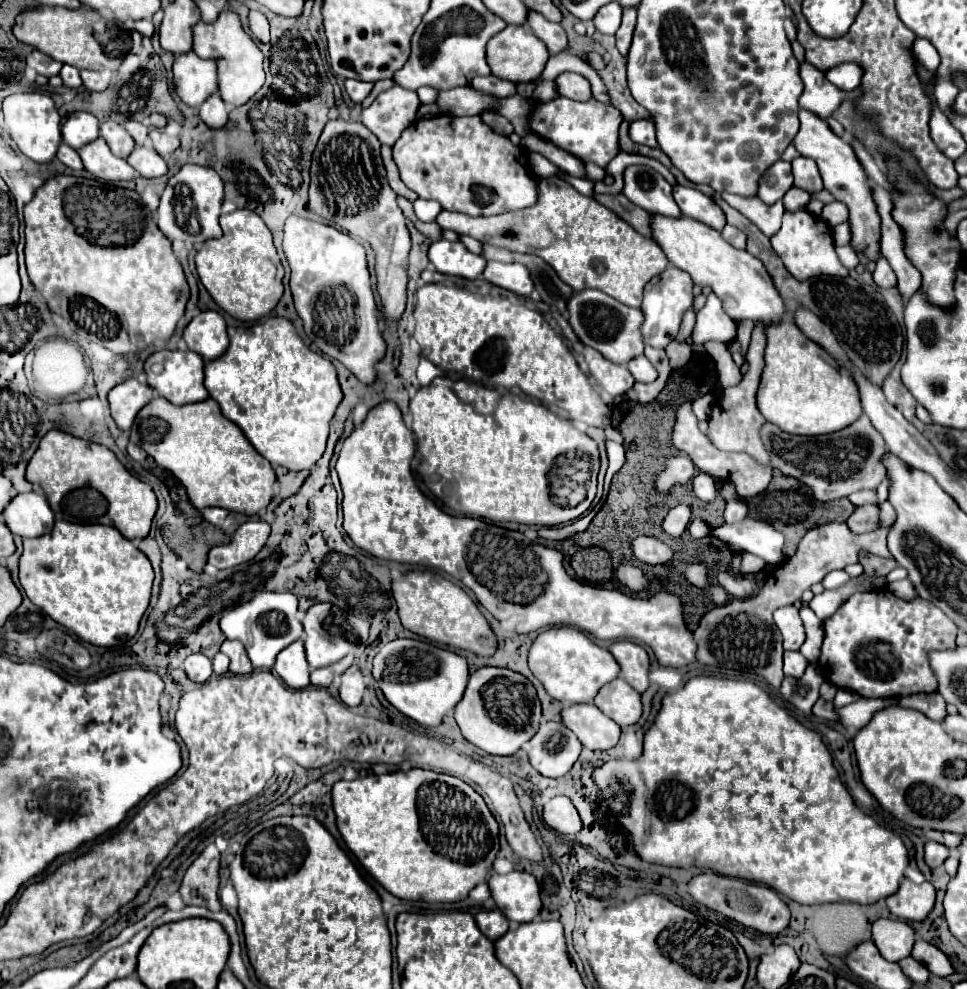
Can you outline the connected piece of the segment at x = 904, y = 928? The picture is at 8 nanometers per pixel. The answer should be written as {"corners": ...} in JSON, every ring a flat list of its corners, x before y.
{"corners":[[878,919,872,923,872,941,886,961,900,961,914,947,914,931,902,921]]}

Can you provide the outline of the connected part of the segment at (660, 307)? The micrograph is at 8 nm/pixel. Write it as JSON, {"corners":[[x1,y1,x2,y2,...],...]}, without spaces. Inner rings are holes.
{"corners":[[668,265,666,271,662,271,660,275,656,275,654,279,648,281,648,285,644,287,644,299,642,299,642,313,644,313,644,321,642,321,642,337,644,337,644,345,656,347,656,349,664,349,668,343,674,341,674,337,678,335,678,327,682,321,684,311,690,309,694,295,692,295,692,279,690,275,686,275,686,271]]}

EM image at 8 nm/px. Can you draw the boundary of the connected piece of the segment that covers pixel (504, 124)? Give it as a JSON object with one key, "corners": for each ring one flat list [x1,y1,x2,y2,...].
{"corners":[[488,109,488,111,482,111,482,119,488,127,492,127,496,133,502,133,502,135,510,135,514,131,514,127,510,125,508,119,504,119,500,113]]}

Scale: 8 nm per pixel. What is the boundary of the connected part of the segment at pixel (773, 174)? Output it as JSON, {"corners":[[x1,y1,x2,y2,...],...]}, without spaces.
{"corners":[[778,161,770,169,764,171,762,179,758,181,758,199,766,205,772,205,784,197,784,193,792,187,792,171,790,163]]}

